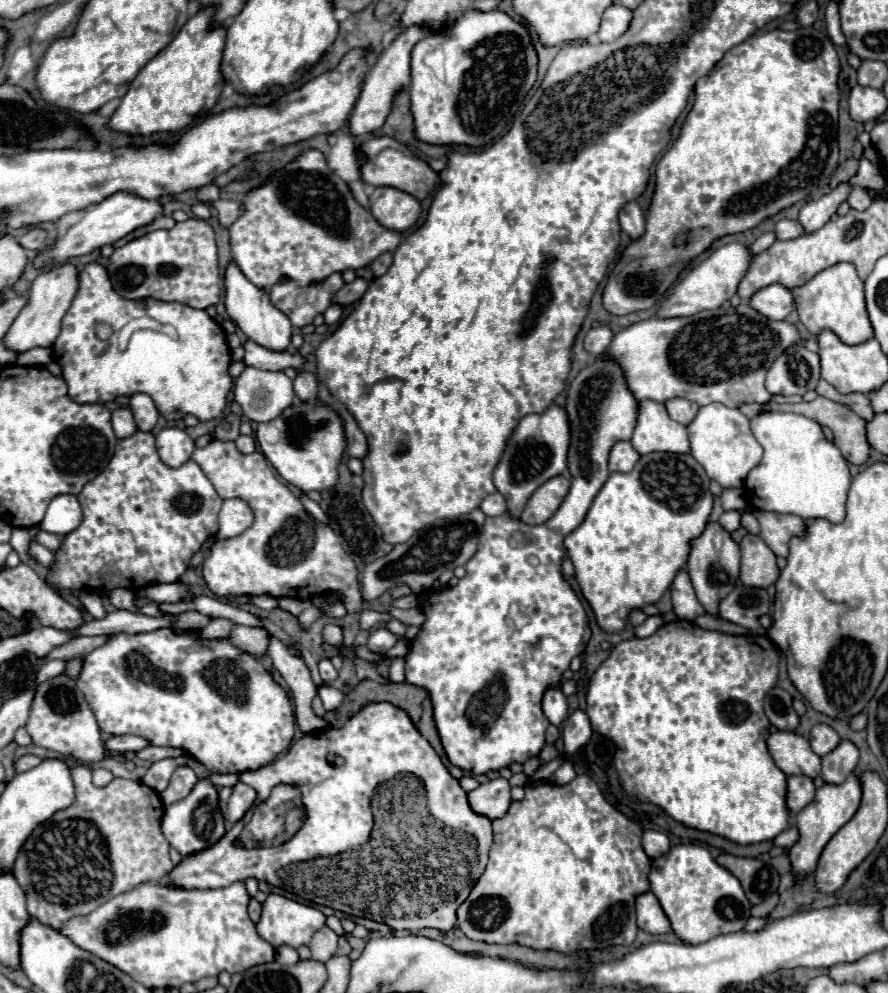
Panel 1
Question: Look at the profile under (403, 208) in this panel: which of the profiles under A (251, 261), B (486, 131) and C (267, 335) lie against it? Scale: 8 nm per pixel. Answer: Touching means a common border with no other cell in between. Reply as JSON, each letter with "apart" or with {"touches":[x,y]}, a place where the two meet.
{"A":{"touches":[381,224]},"B":"apart","C":"apart"}

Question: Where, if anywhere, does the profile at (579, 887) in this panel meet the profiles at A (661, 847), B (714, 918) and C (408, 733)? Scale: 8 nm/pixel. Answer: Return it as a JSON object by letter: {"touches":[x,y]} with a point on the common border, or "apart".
{"A":{"touches":[643,847]},"B":{"touches":[648,876]},"C":{"touches":[481,873]}}

